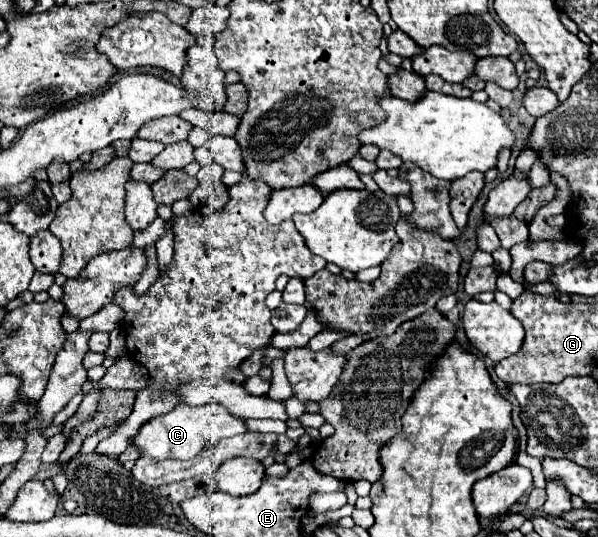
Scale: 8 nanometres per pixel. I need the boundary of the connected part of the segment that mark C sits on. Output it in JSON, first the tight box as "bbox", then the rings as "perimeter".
{"bbox":[133,404,247,460],"perimeter":[[[203,404],[203,406],[175,406],[169,414],[153,418],[149,424],[141,426],[139,434],[133,438],[133,446],[143,450],[143,456],[153,460],[179,458],[191,460],[195,458],[207,444],[217,444],[221,438],[235,436],[247,432],[245,420],[231,416],[221,404]]]}

